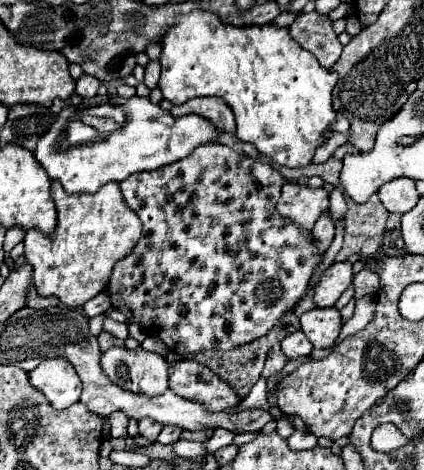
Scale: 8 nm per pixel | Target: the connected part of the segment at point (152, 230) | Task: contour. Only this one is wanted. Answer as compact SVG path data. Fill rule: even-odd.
M205 143L201 147L195 147L195 151L191 155L187 155L185 159L179 159L179 163L169 163L167 167L159 167L159 171L141 171L139 175L127 177L123 183L119 183L119 187L121 187L123 199L129 205L129 209L135 211L139 215L139 219L143 221L143 235L141 235L139 243L135 245L135 249L131 251L131 255L121 259L113 267L113 275L111 275L111 281L107 287L107 291L111 295L111 303L115 309L119 309L127 317L129 323L137 323L145 333L157 335L171 351L179 353L181 357L189 357L189 355L193 355L197 351L205 351L205 349L229 351L229 349L235 349L239 345L251 343L251 341L267 335L267 331L277 323L277 319L299 303L299 299L305 293L307 283L313 275L313 269L321 263L321 255L317 253L317 243L313 241L313 237L305 235L305 231L295 227L293 223L287 223L275 211L275 203L277 203L279 191L283 187L283 177L271 165L257 163L245 155L237 155L233 149L229 149L225 145Z

